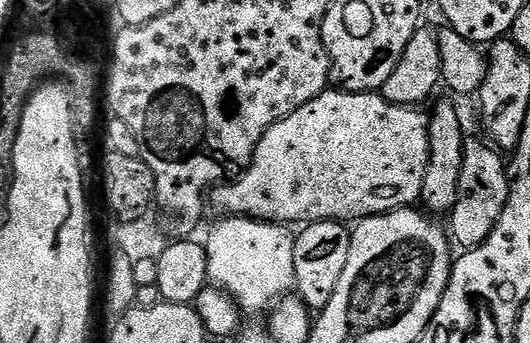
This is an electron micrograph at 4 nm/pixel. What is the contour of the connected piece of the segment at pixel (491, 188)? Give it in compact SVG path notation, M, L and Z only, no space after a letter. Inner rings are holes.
M467 138L464 145L464 165L460 165L460 189L456 197L454 210L449 212L448 231L453 242L462 249L479 247L496 229L496 221L500 221L500 213L504 213L511 176L508 174L508 163L501 154L485 138Z

